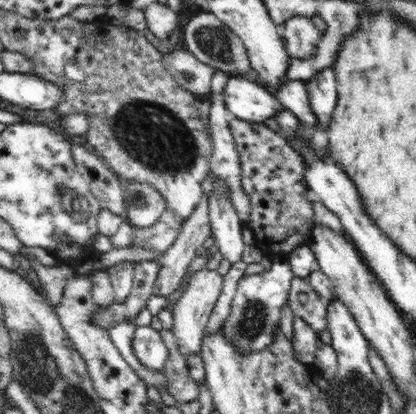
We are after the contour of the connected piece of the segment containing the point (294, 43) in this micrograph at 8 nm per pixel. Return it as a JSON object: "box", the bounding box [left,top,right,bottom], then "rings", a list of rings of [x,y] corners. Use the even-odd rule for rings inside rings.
{"box":[280,16,322,58],"rings":[[[293,16],[280,28],[288,54],[292,58],[311,58],[315,54],[322,32],[309,16]]]}

